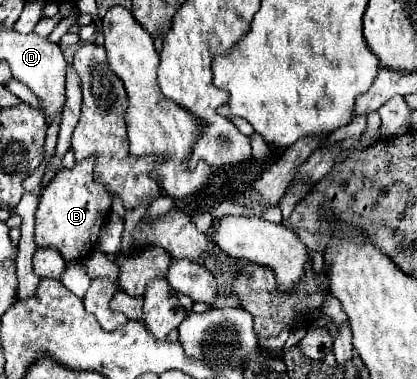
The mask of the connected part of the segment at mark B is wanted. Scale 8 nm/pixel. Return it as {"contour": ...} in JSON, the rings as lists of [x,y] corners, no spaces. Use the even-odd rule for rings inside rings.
{"contour":[[[86,158],[70,170],[62,168],[44,188],[36,210],[36,244],[60,250],[68,262],[84,260],[94,252],[100,228],[112,206],[108,190],[94,178],[94,160],[96,158]]]}

